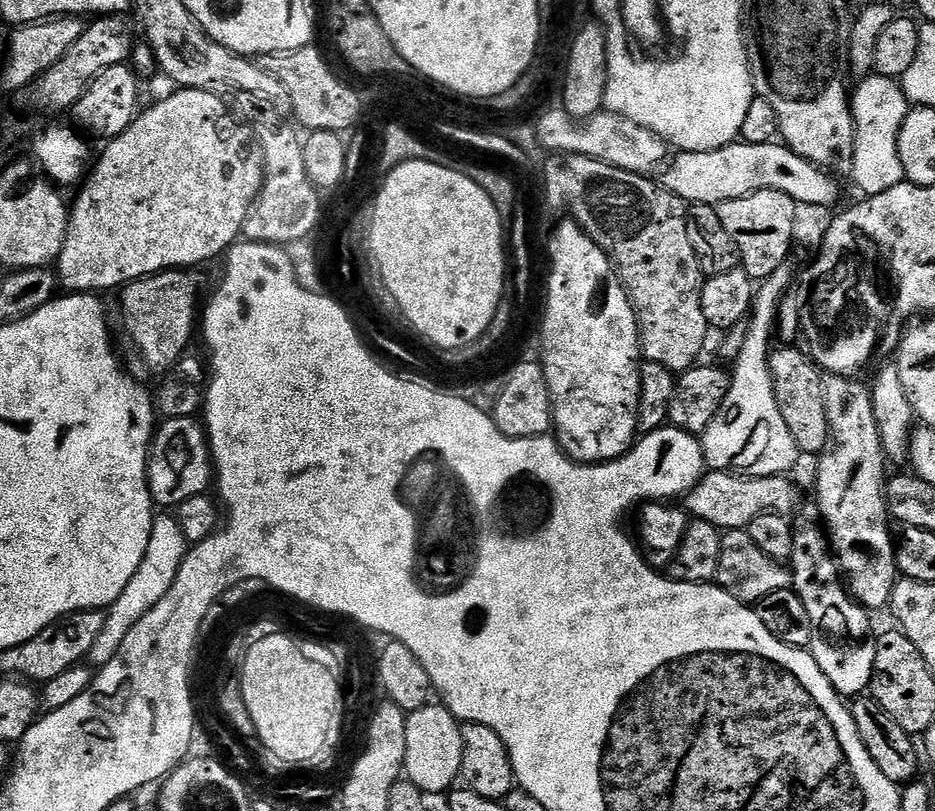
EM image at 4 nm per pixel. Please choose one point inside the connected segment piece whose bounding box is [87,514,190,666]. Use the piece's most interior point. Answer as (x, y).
(164, 557)

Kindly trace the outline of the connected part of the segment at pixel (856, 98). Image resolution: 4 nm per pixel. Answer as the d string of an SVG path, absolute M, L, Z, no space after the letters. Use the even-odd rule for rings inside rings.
M873 74L857 84L850 96L852 125L856 128L850 179L864 192L860 194L869 197L905 183L902 158L898 158L898 134L910 105L900 80Z

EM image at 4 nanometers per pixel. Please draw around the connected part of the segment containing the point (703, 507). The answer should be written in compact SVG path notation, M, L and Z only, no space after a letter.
M708 470L683 497L682 507L689 517L710 522L721 530L744 530L759 516L797 511L796 488L788 479L787 475L738 476L735 472Z

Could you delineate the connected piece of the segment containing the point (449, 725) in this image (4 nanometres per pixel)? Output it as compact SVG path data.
M430 702L422 710L414 710L406 716L406 762L403 775L426 794L447 793L455 780L461 779L462 734L461 721L452 715L443 703Z

